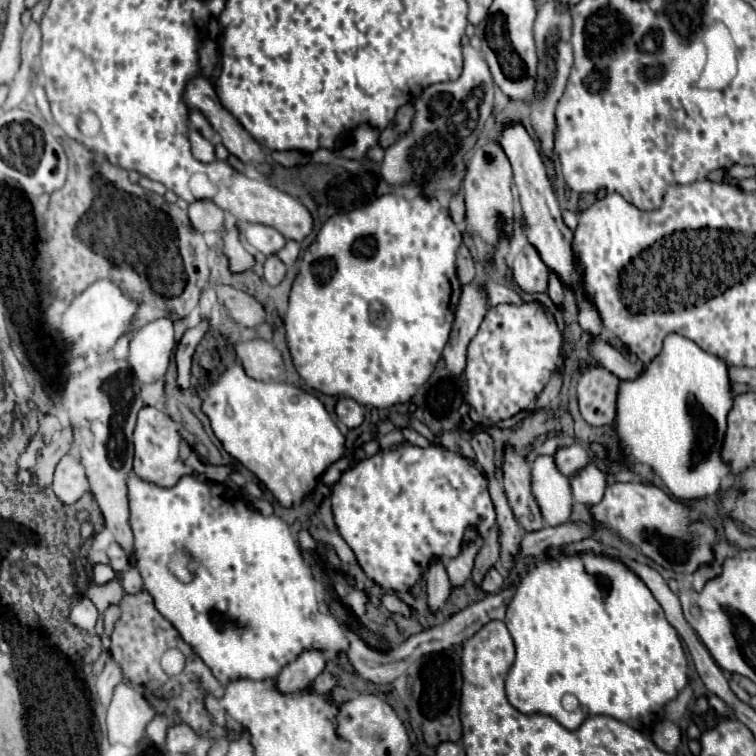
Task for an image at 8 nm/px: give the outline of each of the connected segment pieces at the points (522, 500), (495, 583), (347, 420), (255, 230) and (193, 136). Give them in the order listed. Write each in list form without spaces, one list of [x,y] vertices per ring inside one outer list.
[[[508,447],[502,473],[504,473],[504,491],[506,491],[506,497],[514,511],[516,521],[522,525],[524,531],[542,529],[544,519],[540,515],[536,499],[532,497],[528,461]]]
[[[492,567],[492,569],[486,573],[484,581],[482,581],[482,589],[484,589],[486,593],[498,593],[502,587],[504,587],[504,577],[498,573],[496,567]]]
[[[342,397],[342,399],[338,401],[338,405],[336,405],[336,415],[338,415],[338,419],[340,419],[344,425],[348,425],[348,427],[358,427],[358,425],[364,421],[364,411],[362,411],[362,407],[360,407],[354,399],[350,399],[350,397]]]
[[[248,225],[244,235],[246,235],[246,241],[258,251],[262,251],[264,255],[274,255],[286,245],[284,235],[268,225]]]
[[[190,129],[188,139],[190,139],[190,145],[192,145],[192,155],[196,155],[198,161],[202,161],[202,163],[212,163],[212,161],[216,159],[216,155],[214,155],[214,145],[212,145],[208,139],[204,139],[196,129]]]

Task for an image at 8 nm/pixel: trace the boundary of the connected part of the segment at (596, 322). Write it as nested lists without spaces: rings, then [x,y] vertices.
[[[582,301],[580,307],[578,307],[578,313],[580,313],[580,325],[586,333],[596,333],[600,335],[600,315],[596,313],[596,309],[592,309],[592,303],[590,301]]]

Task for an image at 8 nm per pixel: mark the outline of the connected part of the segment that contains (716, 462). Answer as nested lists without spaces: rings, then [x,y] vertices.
[[[672,333],[664,339],[662,351],[648,365],[644,365],[644,371],[636,379],[620,381],[614,419],[620,451],[634,463],[648,465],[662,479],[668,493],[678,501],[716,495],[720,481],[730,473],[728,461],[722,459],[722,445],[726,437],[726,417],[732,409],[732,403],[734,395],[726,361],[706,353],[694,341]]]

